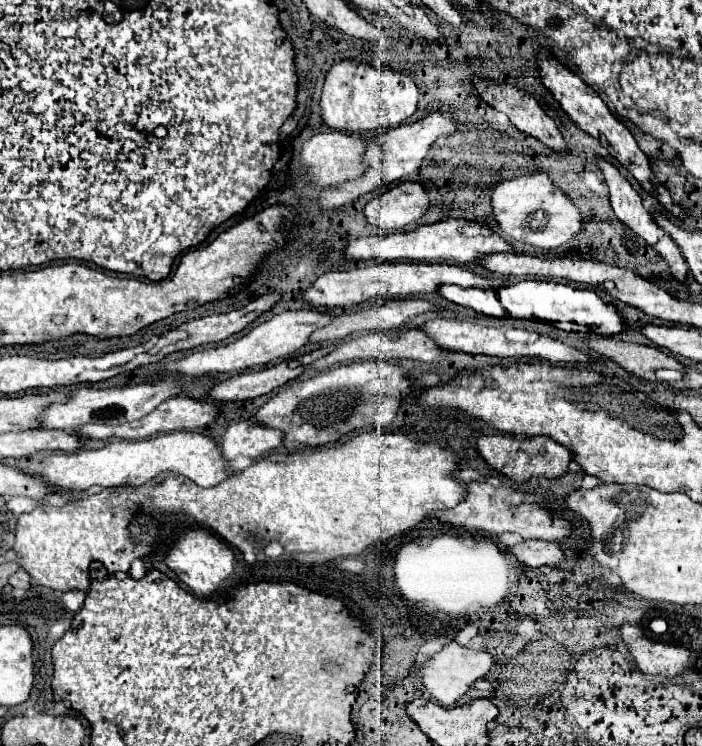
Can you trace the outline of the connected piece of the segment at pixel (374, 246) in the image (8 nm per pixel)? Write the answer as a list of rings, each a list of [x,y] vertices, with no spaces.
[[[445,219],[433,225],[421,225],[413,231],[391,233],[385,239],[379,237],[359,237],[345,247],[347,259],[387,259],[387,261],[447,261],[447,263],[473,263],[489,253],[513,251],[513,245],[507,243],[499,233],[491,231],[485,223],[465,221],[465,219]]]

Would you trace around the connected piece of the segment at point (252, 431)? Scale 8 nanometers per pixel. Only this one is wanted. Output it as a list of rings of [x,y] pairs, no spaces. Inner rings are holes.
[[[253,421],[233,423],[221,439],[221,451],[227,461],[241,455],[257,459],[281,445],[283,445],[281,431],[253,423]]]

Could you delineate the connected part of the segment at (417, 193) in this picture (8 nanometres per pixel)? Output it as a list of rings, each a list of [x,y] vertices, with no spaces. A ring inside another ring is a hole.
[[[403,181],[393,189],[387,189],[381,197],[373,199],[365,207],[365,215],[369,223],[387,231],[397,231],[421,219],[429,207],[429,191],[421,183]]]

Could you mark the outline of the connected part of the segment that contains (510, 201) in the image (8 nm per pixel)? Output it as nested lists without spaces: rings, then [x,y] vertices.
[[[547,173],[523,175],[517,179],[503,181],[495,187],[493,197],[493,217],[501,225],[501,231],[513,239],[523,241],[539,251],[551,251],[569,243],[577,233],[583,231],[581,209],[571,201],[571,197],[561,191]]]

